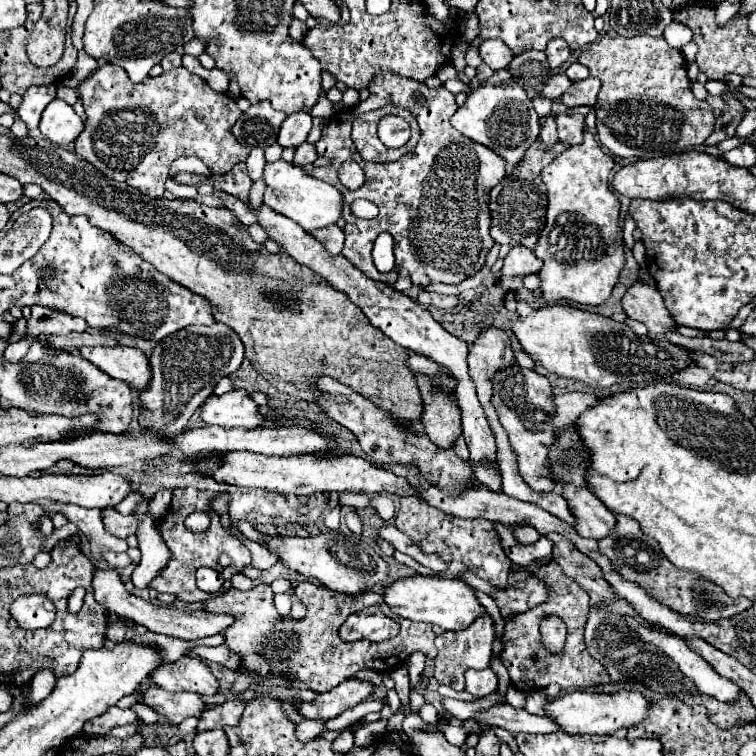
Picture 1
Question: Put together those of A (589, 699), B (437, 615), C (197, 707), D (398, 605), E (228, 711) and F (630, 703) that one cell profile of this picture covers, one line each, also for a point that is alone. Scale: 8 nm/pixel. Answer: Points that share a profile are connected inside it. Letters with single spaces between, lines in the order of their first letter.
A F
B D
C
E

